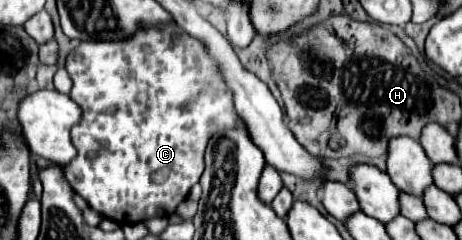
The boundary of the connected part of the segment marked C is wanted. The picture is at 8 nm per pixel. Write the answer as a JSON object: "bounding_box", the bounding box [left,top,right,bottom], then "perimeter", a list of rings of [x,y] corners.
{"bounding_box":[64,26,238,224],"perimeter":[[[150,26],[150,28],[140,28],[136,30],[130,38],[126,40],[110,40],[110,42],[82,42],[78,44],[68,56],[66,56],[66,70],[72,78],[72,90],[70,90],[70,98],[80,106],[82,116],[80,122],[72,126],[72,144],[78,150],[76,158],[64,166],[64,176],[68,180],[68,184],[72,186],[72,190],[76,194],[80,194],[88,206],[92,210],[96,210],[98,214],[102,214],[104,218],[110,218],[118,224],[136,224],[148,218],[156,218],[156,216],[170,216],[174,214],[176,206],[188,196],[190,188],[200,180],[202,172],[204,172],[204,150],[208,146],[208,140],[226,128],[234,128],[238,122],[238,114],[234,110],[234,100],[232,100],[232,92],[228,90],[228,84],[220,72],[218,62],[210,56],[210,52],[206,50],[206,46],[198,40],[188,36],[184,30],[180,30],[180,26]]]}

